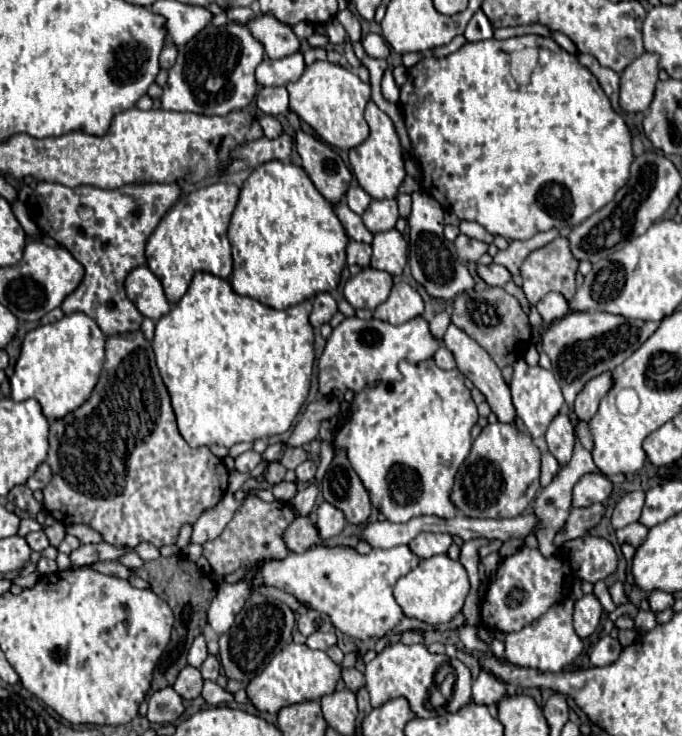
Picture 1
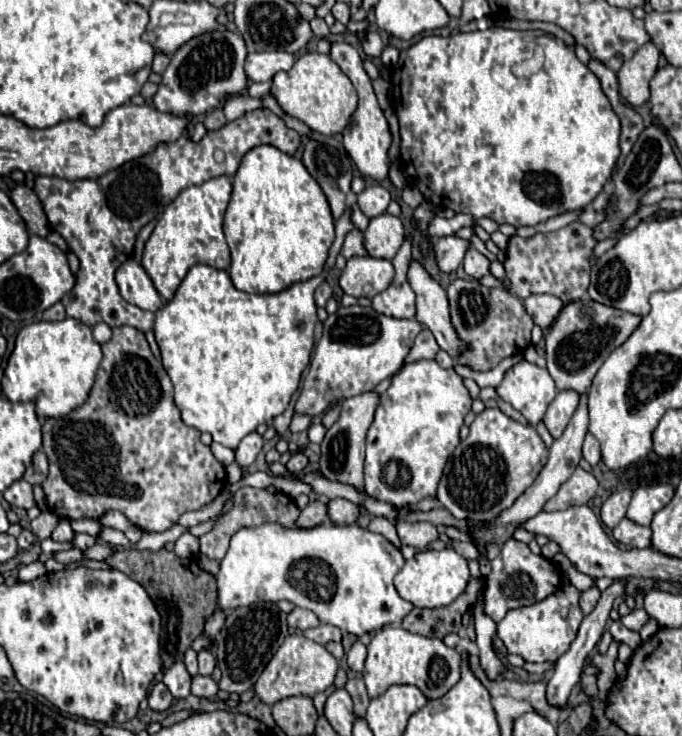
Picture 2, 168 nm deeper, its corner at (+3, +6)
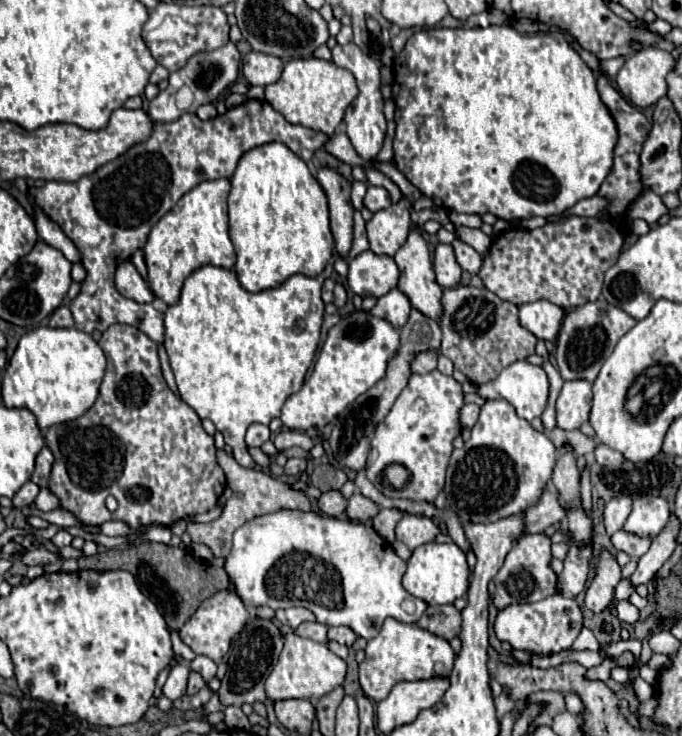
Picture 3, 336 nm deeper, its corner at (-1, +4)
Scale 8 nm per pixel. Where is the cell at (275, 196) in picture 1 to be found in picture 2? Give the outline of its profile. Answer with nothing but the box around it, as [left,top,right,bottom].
[224,146,334,294]

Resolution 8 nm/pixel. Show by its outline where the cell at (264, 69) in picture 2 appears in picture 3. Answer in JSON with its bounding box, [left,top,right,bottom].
[242,52,282,86]

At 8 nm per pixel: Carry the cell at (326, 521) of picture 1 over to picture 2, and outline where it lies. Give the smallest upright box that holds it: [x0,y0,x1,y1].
[328,498,358,524]

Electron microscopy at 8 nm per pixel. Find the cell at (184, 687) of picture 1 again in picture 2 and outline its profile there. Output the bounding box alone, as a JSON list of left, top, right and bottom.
[162,662,192,698]

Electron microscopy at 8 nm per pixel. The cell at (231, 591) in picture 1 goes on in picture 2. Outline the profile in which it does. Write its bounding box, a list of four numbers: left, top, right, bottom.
[216,524,414,636]

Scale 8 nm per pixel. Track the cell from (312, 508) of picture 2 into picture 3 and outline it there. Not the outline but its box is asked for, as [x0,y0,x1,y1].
[318,490,348,516]

